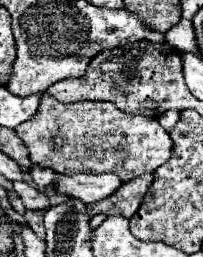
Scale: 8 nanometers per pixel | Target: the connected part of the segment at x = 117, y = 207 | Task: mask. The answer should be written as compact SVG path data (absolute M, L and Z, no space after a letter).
M144 174L138 176L132 182L126 182L118 188L118 192L114 192L112 196L88 204L86 212L88 216L96 216L96 214L106 214L106 216L124 216L124 218L132 218L136 214L136 210L140 208L146 190L150 188L152 182L152 174Z

